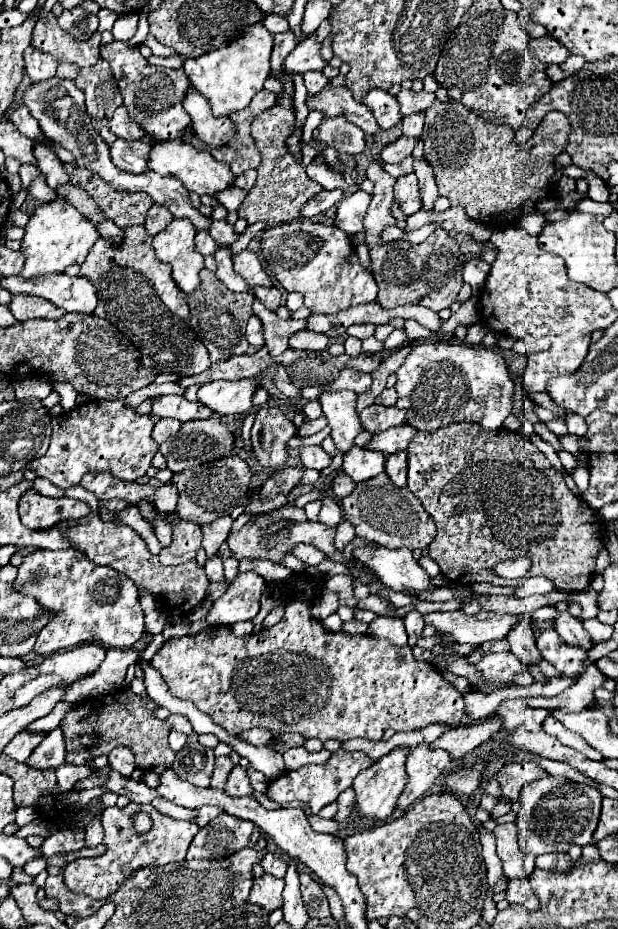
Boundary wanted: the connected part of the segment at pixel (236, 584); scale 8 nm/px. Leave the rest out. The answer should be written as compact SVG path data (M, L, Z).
M256 572L238 574L238 578L230 582L228 592L212 604L206 622L232 626L242 620L252 620L260 610L260 596L266 586L266 580Z

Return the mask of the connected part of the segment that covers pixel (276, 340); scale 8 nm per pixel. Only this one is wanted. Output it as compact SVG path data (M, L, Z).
M254 298L252 310L262 320L266 348L270 350L270 356L282 354L288 348L288 338L306 326L306 320L292 320L292 318L282 320L282 318L278 318L276 312L268 310L258 298Z

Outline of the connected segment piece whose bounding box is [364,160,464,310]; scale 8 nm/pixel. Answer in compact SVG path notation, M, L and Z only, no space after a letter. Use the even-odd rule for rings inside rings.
M372 160L364 176L374 184L372 202L364 216L364 228L368 232L366 246L370 250L370 258L376 272L376 284L380 288L378 302L382 308L396 308L400 304L420 304L430 310L450 308L456 300L464 280L462 280L462 252L456 238L452 238L446 230L432 232L422 244L408 244L404 240L382 242L382 232L386 226L396 226L396 218L390 212L392 206L392 176L384 172L380 160Z

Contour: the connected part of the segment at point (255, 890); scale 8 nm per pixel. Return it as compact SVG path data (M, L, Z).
M264 874L260 878L252 878L252 892L248 896L248 902L258 904L262 908L266 908L268 912L282 908L284 900L282 900L282 890L284 890L284 880L274 878L270 874Z

